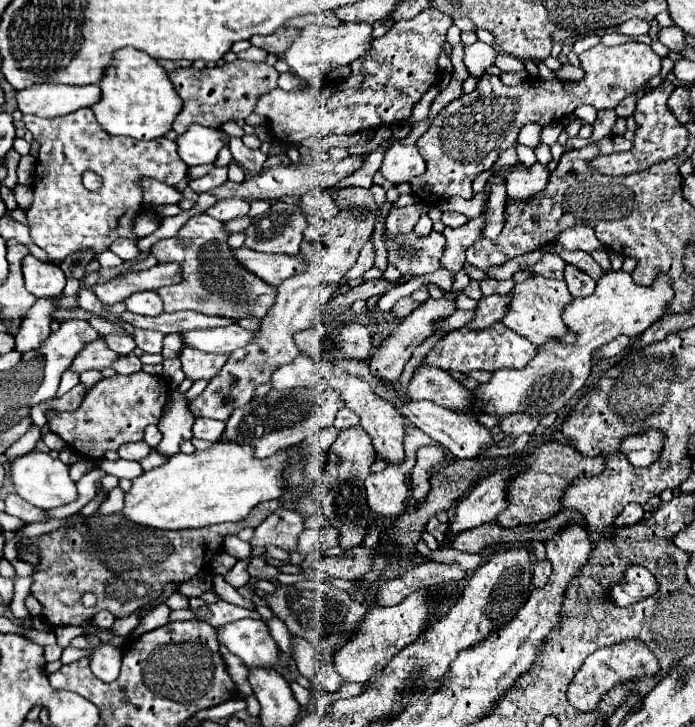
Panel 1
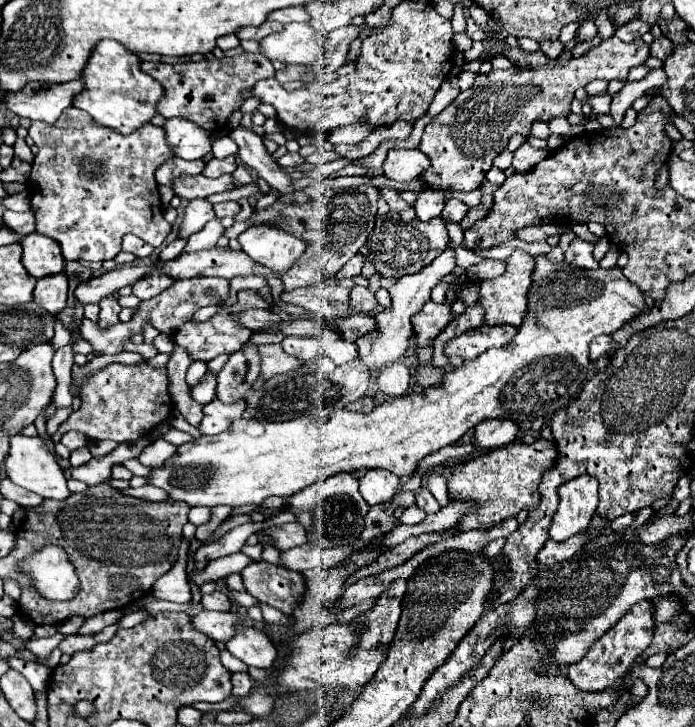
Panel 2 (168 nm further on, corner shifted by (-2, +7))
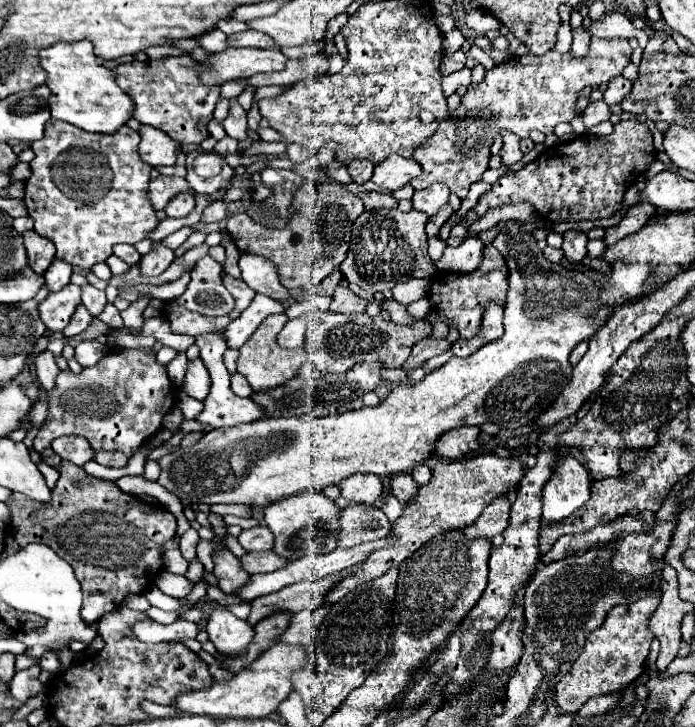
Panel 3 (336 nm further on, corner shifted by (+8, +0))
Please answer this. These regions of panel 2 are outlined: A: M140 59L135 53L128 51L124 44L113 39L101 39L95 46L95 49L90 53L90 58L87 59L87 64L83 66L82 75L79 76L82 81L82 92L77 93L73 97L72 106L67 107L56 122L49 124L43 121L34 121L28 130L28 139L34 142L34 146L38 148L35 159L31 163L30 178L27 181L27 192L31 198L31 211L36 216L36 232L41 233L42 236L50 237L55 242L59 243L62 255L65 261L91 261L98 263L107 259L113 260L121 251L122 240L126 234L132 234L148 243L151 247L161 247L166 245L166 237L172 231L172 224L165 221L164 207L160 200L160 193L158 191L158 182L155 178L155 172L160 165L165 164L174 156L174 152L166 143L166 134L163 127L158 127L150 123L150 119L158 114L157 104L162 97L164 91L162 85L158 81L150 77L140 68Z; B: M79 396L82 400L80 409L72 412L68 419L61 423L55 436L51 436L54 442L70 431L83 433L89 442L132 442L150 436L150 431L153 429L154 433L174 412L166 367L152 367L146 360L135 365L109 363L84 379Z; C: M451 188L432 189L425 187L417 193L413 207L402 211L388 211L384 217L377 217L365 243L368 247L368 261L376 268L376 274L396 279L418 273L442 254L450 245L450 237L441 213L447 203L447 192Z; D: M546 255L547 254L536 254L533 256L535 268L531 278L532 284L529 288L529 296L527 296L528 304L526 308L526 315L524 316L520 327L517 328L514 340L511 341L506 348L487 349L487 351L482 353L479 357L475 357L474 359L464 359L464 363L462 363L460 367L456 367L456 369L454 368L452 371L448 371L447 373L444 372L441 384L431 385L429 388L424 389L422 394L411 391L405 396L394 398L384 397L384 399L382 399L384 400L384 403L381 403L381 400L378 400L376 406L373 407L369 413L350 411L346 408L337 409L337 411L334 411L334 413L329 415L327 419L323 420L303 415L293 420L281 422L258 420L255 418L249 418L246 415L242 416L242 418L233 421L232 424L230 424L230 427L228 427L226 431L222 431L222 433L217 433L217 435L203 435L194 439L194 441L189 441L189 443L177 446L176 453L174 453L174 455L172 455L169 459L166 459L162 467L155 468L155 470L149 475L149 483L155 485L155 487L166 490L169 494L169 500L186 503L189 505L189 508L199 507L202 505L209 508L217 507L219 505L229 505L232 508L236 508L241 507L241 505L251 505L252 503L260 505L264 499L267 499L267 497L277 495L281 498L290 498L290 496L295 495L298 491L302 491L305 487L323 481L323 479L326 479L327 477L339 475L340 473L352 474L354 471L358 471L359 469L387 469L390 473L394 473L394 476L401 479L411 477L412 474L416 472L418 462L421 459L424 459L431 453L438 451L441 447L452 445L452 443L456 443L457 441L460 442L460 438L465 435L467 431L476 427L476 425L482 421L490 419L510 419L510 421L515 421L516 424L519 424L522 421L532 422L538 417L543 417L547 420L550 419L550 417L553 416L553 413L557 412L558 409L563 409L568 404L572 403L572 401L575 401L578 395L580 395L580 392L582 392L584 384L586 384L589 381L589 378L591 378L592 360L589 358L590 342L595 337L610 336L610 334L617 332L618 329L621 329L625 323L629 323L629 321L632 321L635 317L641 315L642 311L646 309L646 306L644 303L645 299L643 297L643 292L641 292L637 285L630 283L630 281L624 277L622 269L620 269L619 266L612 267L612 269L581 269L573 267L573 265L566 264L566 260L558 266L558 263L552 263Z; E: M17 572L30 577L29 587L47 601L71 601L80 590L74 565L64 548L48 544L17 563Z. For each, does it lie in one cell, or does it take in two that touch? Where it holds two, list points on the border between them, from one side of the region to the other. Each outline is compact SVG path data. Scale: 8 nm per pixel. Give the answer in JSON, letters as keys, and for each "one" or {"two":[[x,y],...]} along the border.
{"A":{"two":[[72,106],[80,108],[98,123],[120,133],[132,132],[149,122]]},"B":"one","C":{"two":[[413,207],[416,215],[422,220],[428,220],[433,216],[441,216]]},"D":"one","E":"one"}

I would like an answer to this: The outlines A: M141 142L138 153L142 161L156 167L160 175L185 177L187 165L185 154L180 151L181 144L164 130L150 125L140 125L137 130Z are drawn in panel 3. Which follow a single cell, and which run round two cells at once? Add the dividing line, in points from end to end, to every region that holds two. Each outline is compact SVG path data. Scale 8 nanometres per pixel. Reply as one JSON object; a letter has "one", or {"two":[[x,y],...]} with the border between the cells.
{"A":{"two":[[179,150],[174,163],[156,167]]}}

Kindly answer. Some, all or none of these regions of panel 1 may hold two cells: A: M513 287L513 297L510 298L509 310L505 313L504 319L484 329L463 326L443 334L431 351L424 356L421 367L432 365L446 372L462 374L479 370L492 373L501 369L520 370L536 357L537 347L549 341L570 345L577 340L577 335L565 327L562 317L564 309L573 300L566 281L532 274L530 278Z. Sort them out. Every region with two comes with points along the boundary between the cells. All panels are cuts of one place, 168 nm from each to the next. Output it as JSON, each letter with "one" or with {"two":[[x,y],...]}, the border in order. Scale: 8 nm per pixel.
{"A":{"two":[[501,320],[507,327],[523,335],[537,346]]}}

